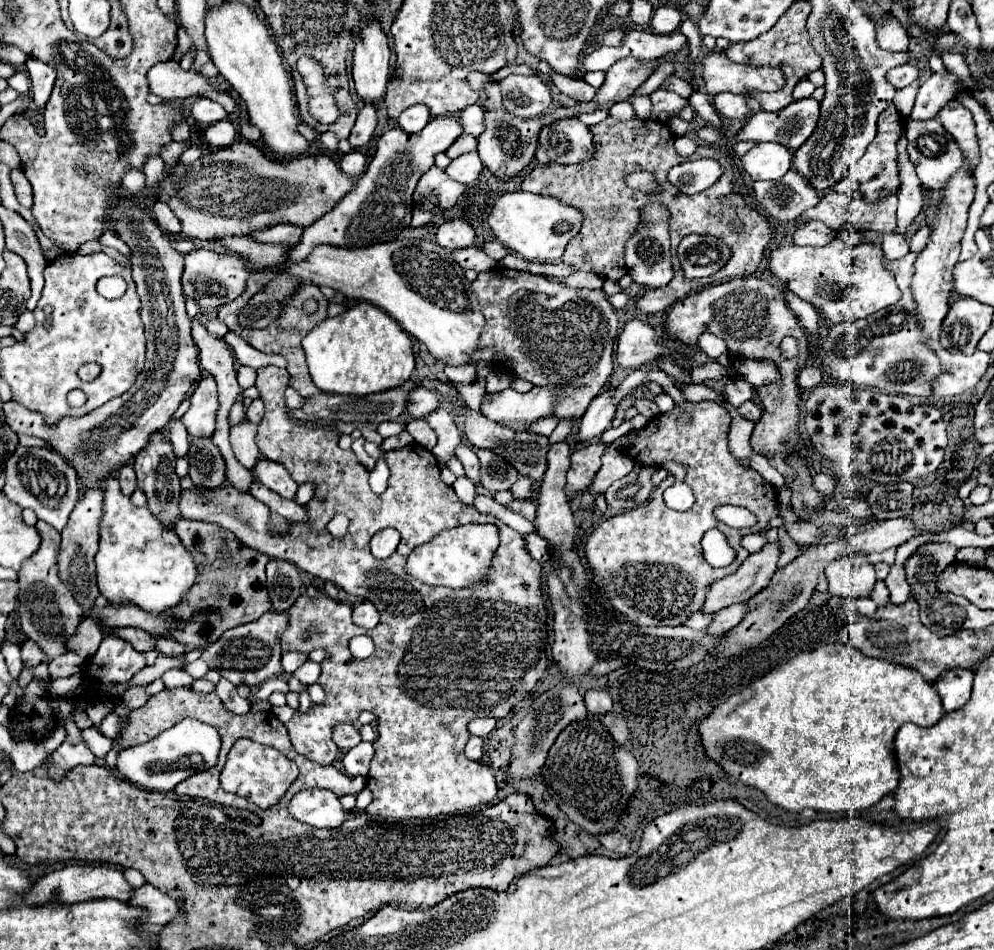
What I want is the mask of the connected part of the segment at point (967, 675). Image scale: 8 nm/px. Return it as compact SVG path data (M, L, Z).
M969 668L947 670L935 680L945 712L959 710L963 704L967 704L971 696L971 684L973 684L973 670Z

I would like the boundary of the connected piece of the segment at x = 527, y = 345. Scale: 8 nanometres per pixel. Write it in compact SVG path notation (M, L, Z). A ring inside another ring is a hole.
M501 266L479 274L477 280L471 284L471 290L477 296L481 312L485 316L485 328L479 336L479 348L493 348L497 356L497 366L503 372L525 378L535 386L557 390L553 416L559 420L579 422L591 400L603 390L613 374L617 318L613 306L607 300L607 294L603 290L573 290L549 282L545 276Z

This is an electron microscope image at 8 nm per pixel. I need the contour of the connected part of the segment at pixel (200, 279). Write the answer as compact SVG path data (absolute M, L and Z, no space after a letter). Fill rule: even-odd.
M193 250L189 254L185 254L185 270L183 270L183 292L193 298L201 308L219 308L227 302L233 302L243 290L245 290L245 280L249 278L251 268L247 264L247 260L243 260L241 256L235 254L227 254L227 252L213 252L213 250Z

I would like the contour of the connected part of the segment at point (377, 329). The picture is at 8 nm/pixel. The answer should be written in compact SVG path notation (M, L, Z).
M357 302L337 318L319 322L305 338L303 350L313 384L327 394L367 396L403 386L415 370L413 344L407 332L381 308Z

